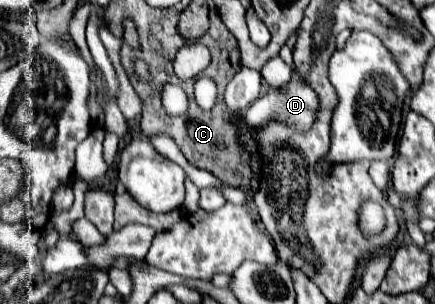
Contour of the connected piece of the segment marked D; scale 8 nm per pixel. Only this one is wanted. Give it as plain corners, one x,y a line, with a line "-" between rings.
284,46
280,50
280,58
290,66
292,70
292,78
288,84
284,84
280,90
270,90
268,94
260,96
246,112
244,112
244,122
248,128
262,128
270,122
280,122
290,130
296,132
306,132
310,130
310,126
316,122
316,114
318,114
318,94
312,90
312,86
308,82
304,82
304,78
300,78
294,62
292,62
292,52
288,46

